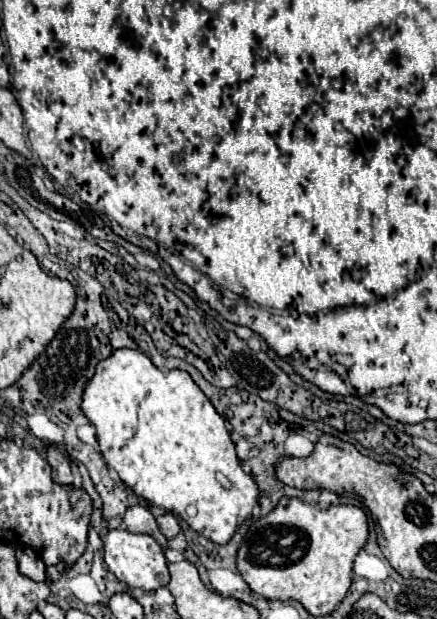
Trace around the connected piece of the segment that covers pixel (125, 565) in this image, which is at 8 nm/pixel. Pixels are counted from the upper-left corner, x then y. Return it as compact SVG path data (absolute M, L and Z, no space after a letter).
M108 530L102 536L104 544L104 562L108 570L124 582L128 588L142 588L148 592L154 592L160 586L166 586L170 580L164 554L156 546L156 540L148 534L129 532L128 530Z

